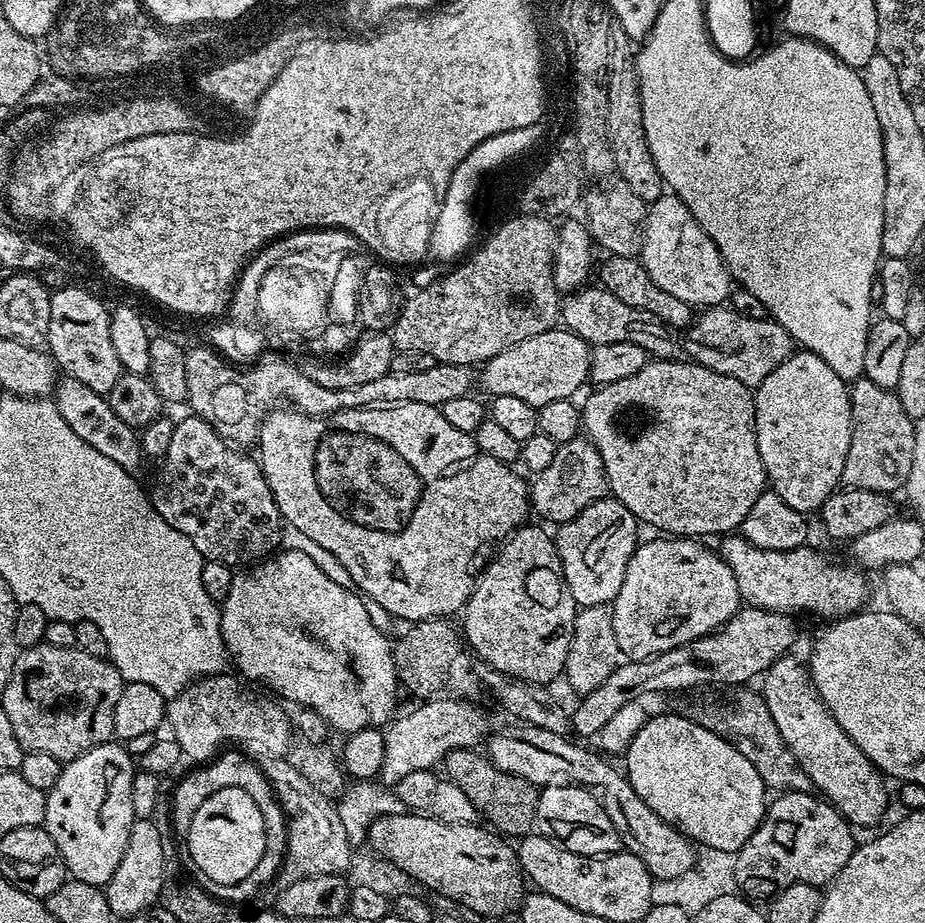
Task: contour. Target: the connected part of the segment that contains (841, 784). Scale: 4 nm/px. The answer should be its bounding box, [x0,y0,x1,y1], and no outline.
[762,654,888,828]

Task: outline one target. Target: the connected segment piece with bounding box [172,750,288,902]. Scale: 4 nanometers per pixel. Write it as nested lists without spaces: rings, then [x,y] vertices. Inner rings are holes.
[[[240,750],[221,751],[215,758],[197,768],[200,769],[197,772],[190,773],[172,792],[172,824],[180,831],[180,834],[187,833],[188,824],[194,818],[194,814],[198,814],[198,806],[202,806],[202,802],[206,798],[210,798],[210,794],[214,794],[223,788],[246,788],[250,798],[254,798],[254,803],[258,805],[258,810],[262,810],[264,829],[266,830],[264,856],[258,862],[258,866],[254,866],[252,884],[242,884],[241,882],[219,884],[216,887],[216,899],[221,902],[233,902],[232,900],[248,900],[251,896],[253,898],[259,897],[267,889],[264,887],[275,881],[283,865],[284,854],[288,851],[286,817],[280,809],[280,802],[276,798],[276,793],[272,790],[272,783],[264,775],[263,767],[251,755]]]

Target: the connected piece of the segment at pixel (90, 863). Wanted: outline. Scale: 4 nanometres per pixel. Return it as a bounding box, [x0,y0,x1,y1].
[43,742,137,888]

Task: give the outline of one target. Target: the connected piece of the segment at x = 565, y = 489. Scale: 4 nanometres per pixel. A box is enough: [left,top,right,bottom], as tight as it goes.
[530,434,609,522]

